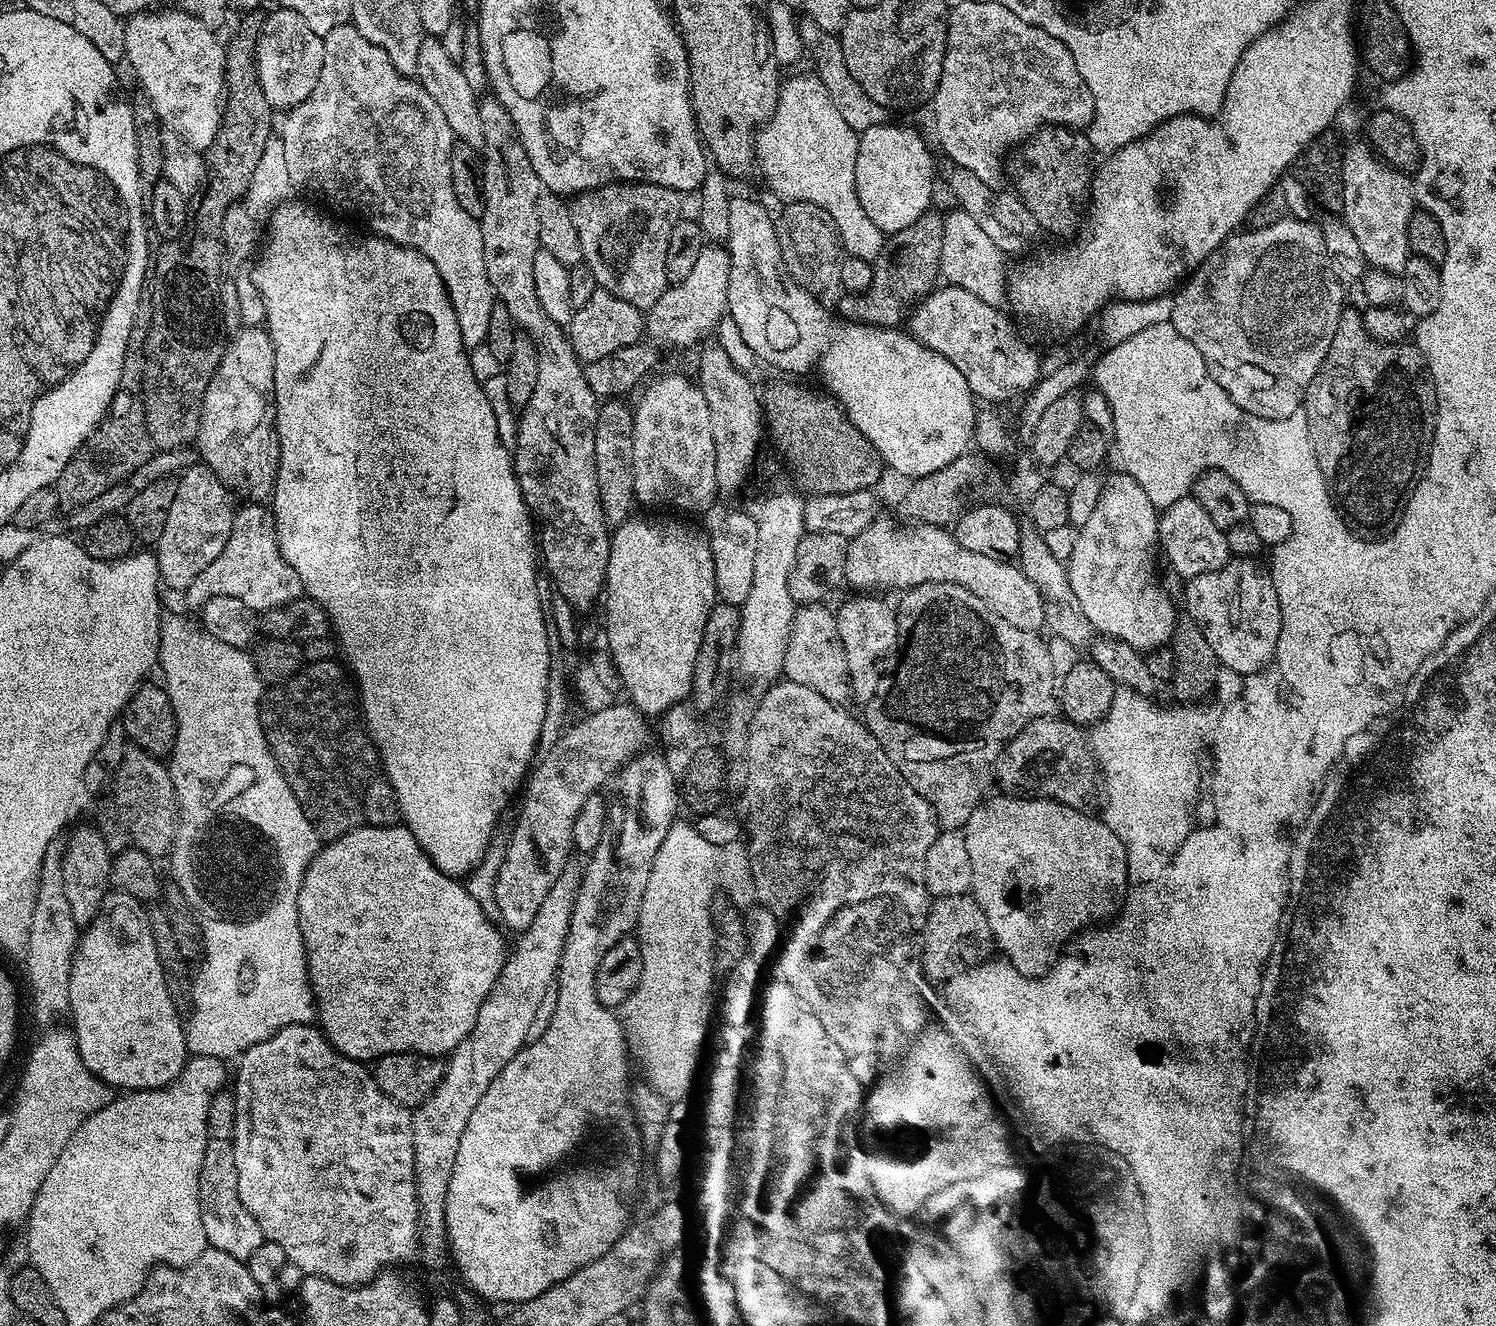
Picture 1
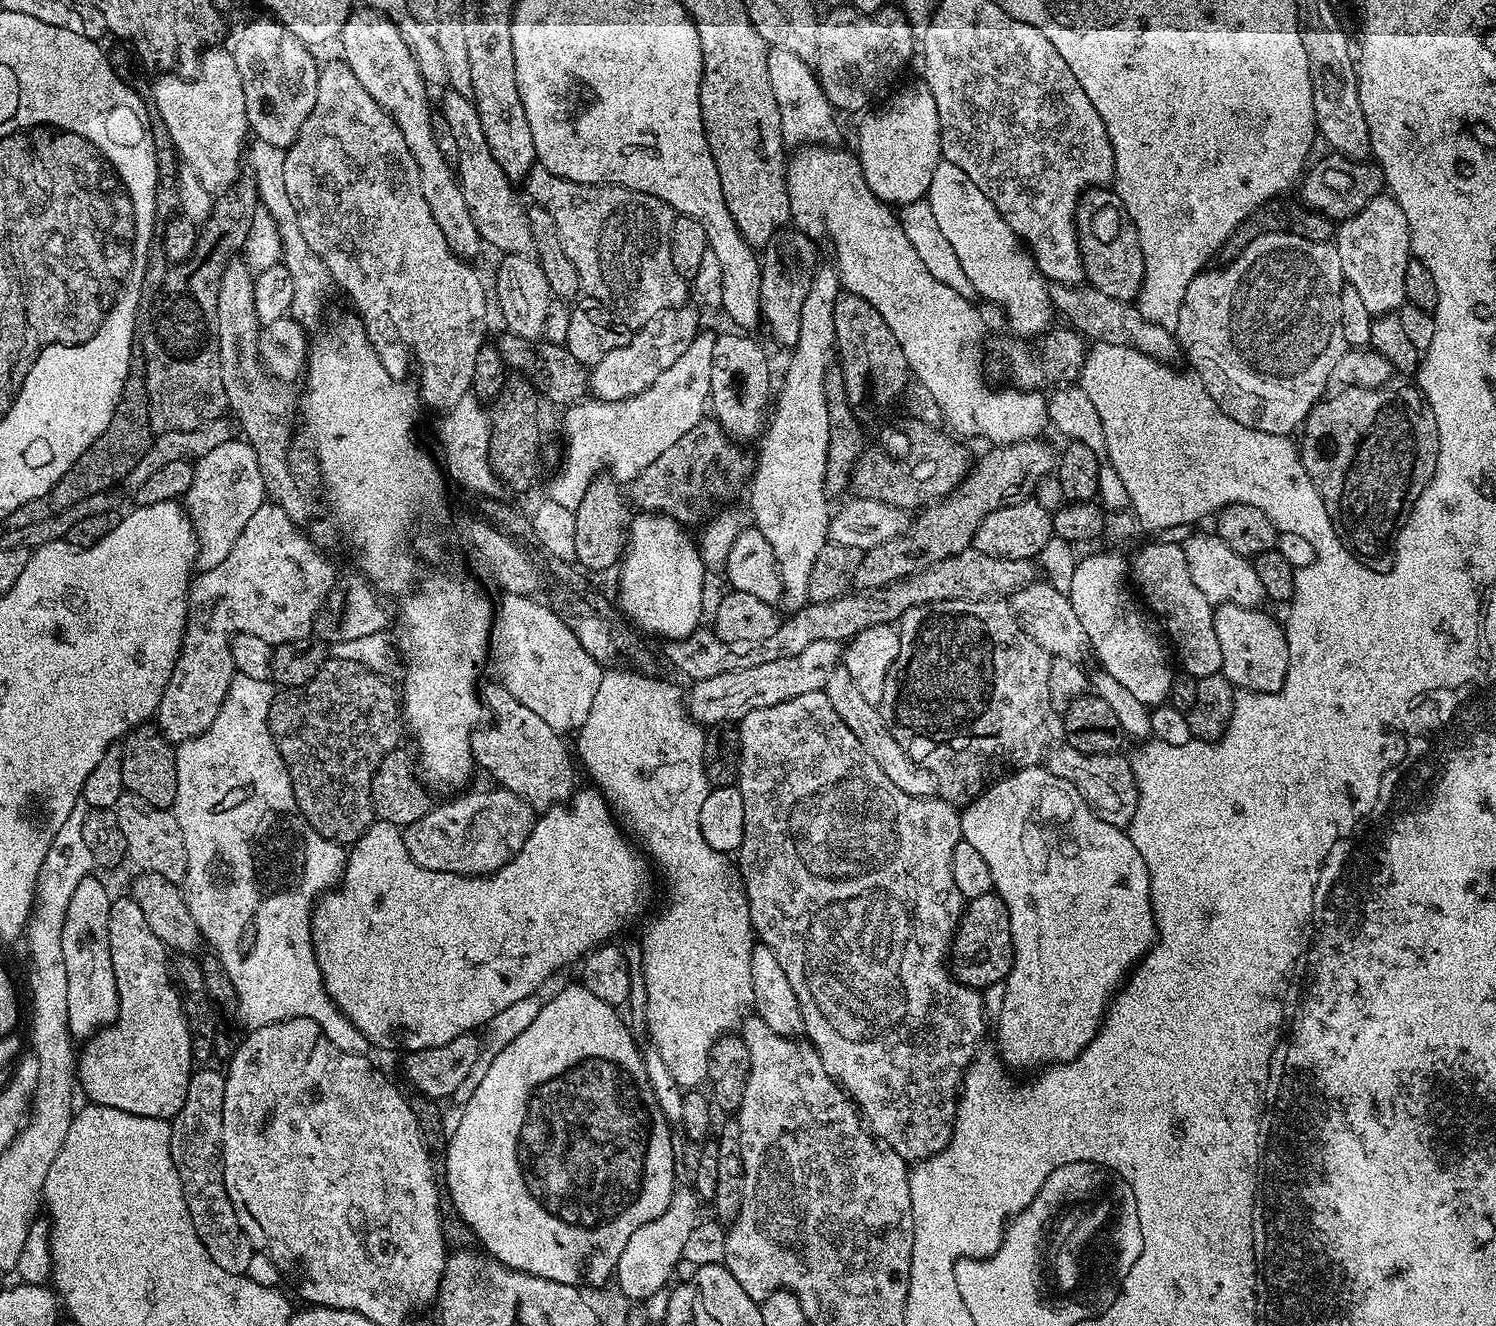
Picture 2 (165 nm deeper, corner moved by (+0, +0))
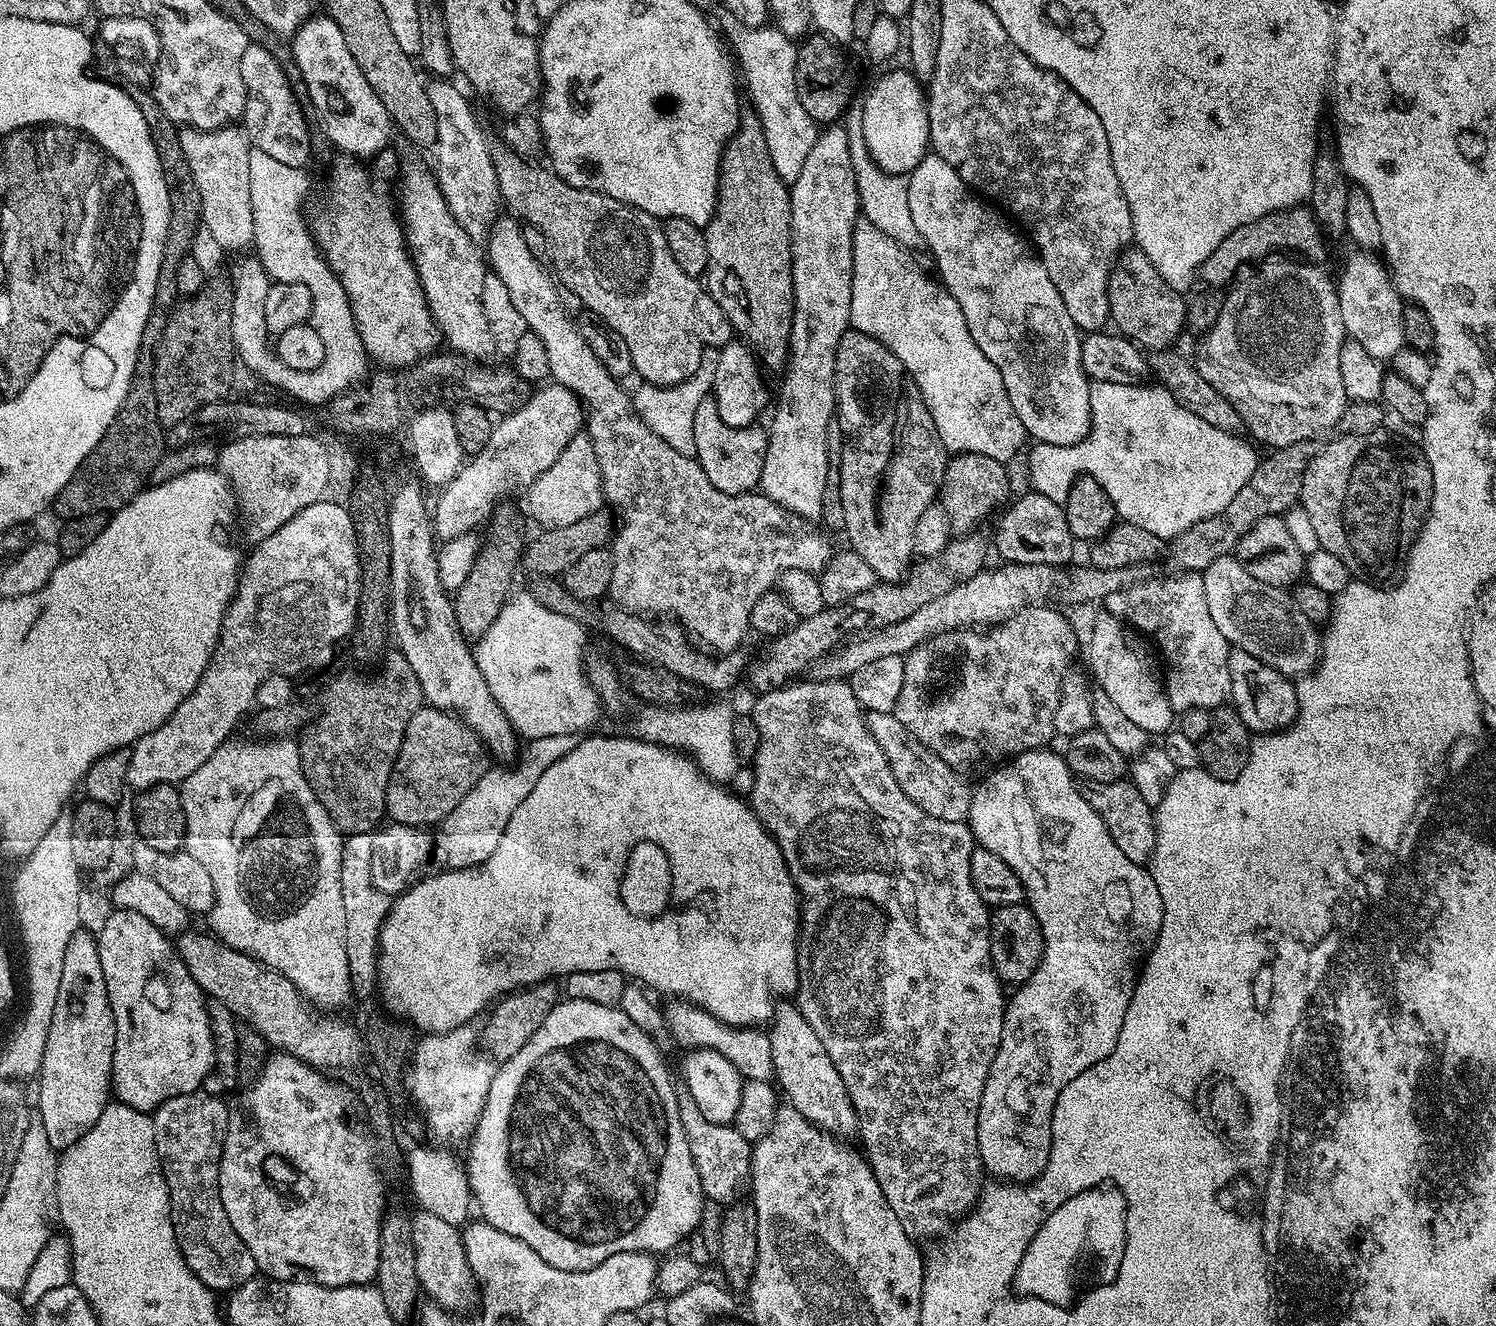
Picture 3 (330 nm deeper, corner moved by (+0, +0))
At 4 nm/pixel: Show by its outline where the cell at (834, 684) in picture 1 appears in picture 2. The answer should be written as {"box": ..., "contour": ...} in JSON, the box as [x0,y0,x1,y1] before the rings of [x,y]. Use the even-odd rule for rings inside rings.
{"box":[823,666,937,798],"contour":[[[842,666],[836,668],[823,692],[830,698],[830,704],[834,706],[834,710],[838,710],[838,716],[846,722],[846,726],[850,726],[854,736],[862,742],[862,746],[874,758],[874,762],[878,762],[878,766],[882,766],[886,778],[890,778],[890,782],[894,782],[894,786],[898,786],[898,790],[911,796],[932,798],[937,795],[935,774],[923,768],[922,765],[915,764],[906,754],[906,750],[902,750],[898,738],[894,738],[890,726],[886,726],[879,707],[866,702],[866,698],[862,698],[858,686],[854,686],[854,678],[850,678],[847,670]]]}

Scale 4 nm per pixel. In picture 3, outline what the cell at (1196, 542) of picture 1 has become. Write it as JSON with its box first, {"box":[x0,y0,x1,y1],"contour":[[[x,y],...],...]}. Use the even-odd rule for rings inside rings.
{"box":[1202,554,1321,678],"contour":[[[1232,554],[1210,562],[1202,575],[1206,606],[1210,606],[1210,614],[1218,630],[1222,630],[1222,638],[1226,638],[1233,649],[1254,654],[1258,662],[1266,662],[1266,666],[1289,678],[1307,676],[1320,663],[1321,633],[1285,589],[1258,582],[1258,578],[1246,574]]]}

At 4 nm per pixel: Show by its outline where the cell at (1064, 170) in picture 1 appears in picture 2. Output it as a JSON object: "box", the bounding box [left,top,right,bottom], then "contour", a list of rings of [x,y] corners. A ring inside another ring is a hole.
{"box":[1076,186,1144,301],"contour":[[[1108,186],[1087,189],[1076,205],[1076,237],[1080,243],[1084,279],[1110,298],[1135,301],[1143,286],[1144,262],[1138,230],[1122,206],[1122,198]]]}

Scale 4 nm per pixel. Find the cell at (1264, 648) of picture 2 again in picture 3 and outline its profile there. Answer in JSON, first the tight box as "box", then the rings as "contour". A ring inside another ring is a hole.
{"box":[1228,650,1298,733],"contour":[[[1239,650],[1229,651],[1228,665],[1230,666],[1230,690],[1232,691],[1230,704],[1248,727],[1249,733],[1282,732],[1296,721],[1298,714],[1296,685],[1289,677],[1266,666],[1266,662],[1258,662],[1254,654],[1246,654]]]}

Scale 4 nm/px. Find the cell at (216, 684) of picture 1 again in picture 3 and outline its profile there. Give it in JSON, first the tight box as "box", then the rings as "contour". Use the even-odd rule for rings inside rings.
{"box":[180,738,354,1010],"contour":[[[230,738],[194,774],[187,776],[180,788],[180,797],[182,806],[186,814],[186,834],[184,835],[184,848],[194,858],[198,858],[199,864],[206,869],[206,874],[210,874],[210,882],[214,882],[214,898],[216,905],[213,906],[210,913],[212,919],[211,931],[216,939],[229,944],[232,948],[237,948],[239,952],[245,952],[253,960],[259,960],[260,963],[273,968],[275,972],[281,972],[304,997],[308,999],[317,1009],[336,1010],[343,1004],[348,1004],[354,1000],[351,988],[350,969],[346,956],[346,917],[345,907],[342,906],[341,891],[341,863],[342,848],[344,841],[342,834],[336,829],[336,824],[326,814],[322,802],[314,794],[310,782],[304,777],[304,771],[300,765],[299,747],[288,738],[268,738],[263,742],[265,744],[247,744],[244,740]]]}

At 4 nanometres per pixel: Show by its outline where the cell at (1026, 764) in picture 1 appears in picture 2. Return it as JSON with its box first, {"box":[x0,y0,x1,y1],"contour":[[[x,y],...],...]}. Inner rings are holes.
{"box":[1046,742,1138,829],"contour":[[[1067,742],[1057,743],[1048,749],[1046,757],[1046,767],[1058,778],[1066,778],[1079,790],[1087,800],[1088,805],[1092,807],[1093,812],[1099,814],[1106,822],[1110,822],[1116,828],[1127,829],[1134,818],[1134,810],[1138,810],[1138,786],[1134,778],[1132,761],[1127,755],[1108,753],[1083,753],[1082,750],[1076,750]]]}

